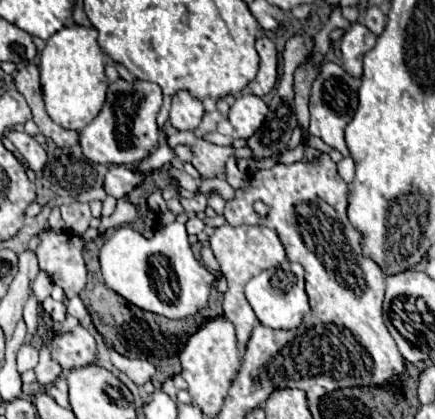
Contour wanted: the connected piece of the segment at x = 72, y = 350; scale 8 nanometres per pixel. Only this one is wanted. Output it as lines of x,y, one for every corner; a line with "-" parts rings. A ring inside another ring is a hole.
83,326
53,336
47,342
47,346
51,350
51,358
59,362
63,370
71,370
95,362
95,338

